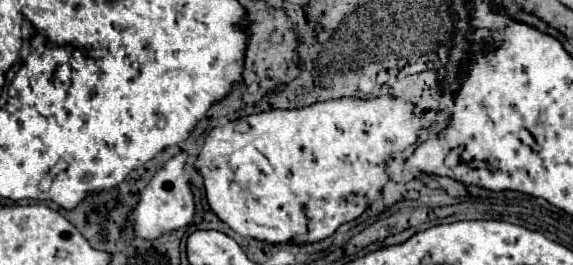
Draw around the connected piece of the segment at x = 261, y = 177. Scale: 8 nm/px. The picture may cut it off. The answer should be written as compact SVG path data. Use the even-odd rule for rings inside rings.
M390 95L374 99L342 97L292 111L274 109L212 129L198 155L196 169L204 177L212 211L238 235L266 243L308 245L334 235L342 223L358 219L370 201L382 197L382 189L390 181L386 161L392 153L414 145L420 129L422 117L414 111L414 103Z

